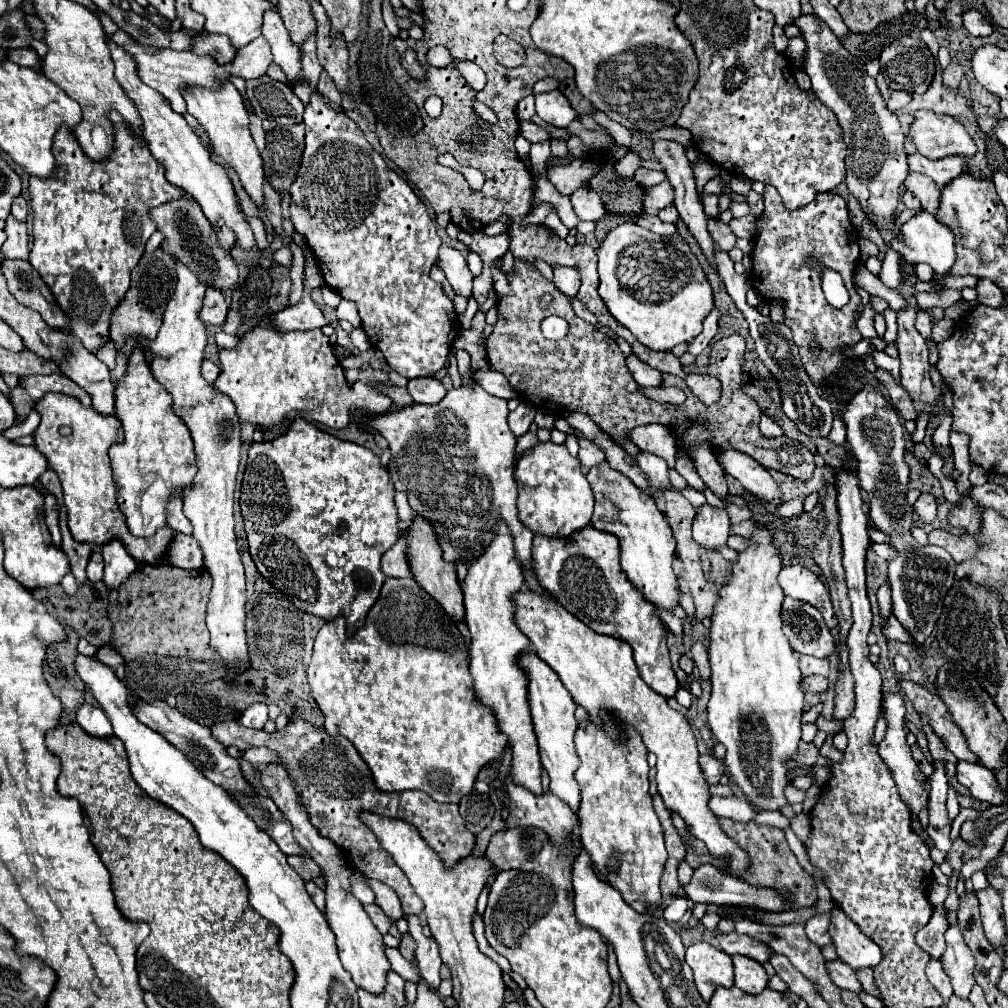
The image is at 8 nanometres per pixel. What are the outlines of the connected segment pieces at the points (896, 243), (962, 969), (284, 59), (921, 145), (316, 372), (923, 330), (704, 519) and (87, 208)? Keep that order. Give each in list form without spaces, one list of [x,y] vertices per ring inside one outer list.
[[[921,212],[901,226],[901,238],[891,240],[891,248],[907,262],[927,262],[937,274],[949,274],[955,262],[955,234],[935,220],[933,214]]]
[[[951,924],[947,928],[945,940],[947,940],[947,950],[945,950],[941,962],[945,966],[945,972],[951,978],[953,992],[957,996],[969,996],[969,992],[975,984],[975,978],[973,978],[975,958],[961,936],[959,924]]]
[[[277,10],[265,12],[263,36],[267,38],[273,52],[273,62],[279,64],[279,68],[283,70],[287,84],[295,86],[297,82],[305,82],[301,68],[301,46],[291,42],[289,32],[283,26],[283,20]]]
[[[915,112],[909,128],[909,136],[917,152],[929,160],[945,156],[973,156],[977,146],[963,124],[953,116],[941,116],[935,112]]]
[[[261,322],[257,328],[253,328],[253,332],[239,336],[239,344],[233,350],[219,348],[219,362],[221,374],[213,386],[233,400],[241,420],[251,422],[255,426],[271,428],[279,424],[289,410],[297,410],[315,414],[317,422],[327,424],[331,428],[345,428],[353,420],[355,410],[359,414],[381,414],[393,406],[391,398],[387,398],[385,394],[373,390],[363,382],[357,382],[353,386],[347,384],[343,368],[339,366],[339,360],[333,354],[333,346],[329,344],[329,338],[321,330],[279,332],[273,324]]]
[[[919,312],[915,320],[915,328],[923,338],[931,336],[931,324],[929,324],[929,312]]]
[[[703,504],[693,520],[693,538],[705,548],[719,548],[725,546],[729,538],[729,526],[731,522],[725,508]]]
[[[111,112],[109,118],[113,120],[113,132],[115,132],[115,136],[113,136],[115,138],[113,140],[113,154],[109,156],[109,160],[101,160],[101,162],[89,160],[83,154],[83,148],[79,146],[79,142],[75,140],[75,136],[69,134],[69,132],[65,132],[61,128],[61,132],[57,132],[57,144],[53,144],[53,156],[57,156],[57,172],[53,172],[53,176],[49,176],[49,180],[33,180],[33,176],[29,178],[29,198],[31,198],[31,210],[33,210],[33,250],[31,250],[29,262],[41,274],[41,278],[49,284],[49,288],[53,290],[53,296],[55,296],[57,304],[71,318],[71,332],[83,342],[83,346],[89,352],[97,352],[107,342],[107,338],[109,338],[109,318],[111,318],[115,306],[123,300],[125,292],[129,290],[131,270],[139,262],[141,254],[145,252],[145,244],[147,244],[149,236],[157,230],[157,226],[153,224],[153,220],[149,216],[149,208],[167,204],[171,200],[179,200],[181,196],[187,194],[183,188],[177,188],[177,186],[169,184],[169,180],[165,180],[165,168],[161,168],[161,164],[157,164],[157,160],[153,160],[153,154],[149,152],[149,148],[137,138],[137,134],[133,132],[133,128],[129,128],[129,124],[125,124],[125,120],[121,120],[121,114],[119,112]]]

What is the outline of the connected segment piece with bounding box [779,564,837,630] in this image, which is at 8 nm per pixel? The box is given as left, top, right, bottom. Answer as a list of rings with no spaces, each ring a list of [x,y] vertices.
[[[785,566],[779,574],[779,584],[785,592],[785,596],[803,600],[811,606],[815,606],[821,614],[825,624],[833,630],[837,628],[837,618],[829,600],[829,592],[823,586],[823,582],[805,566]]]

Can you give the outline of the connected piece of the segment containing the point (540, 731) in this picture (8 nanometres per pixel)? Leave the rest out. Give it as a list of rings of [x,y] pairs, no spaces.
[[[525,652],[521,656],[521,666],[525,668],[529,676],[529,704],[531,704],[531,716],[533,716],[533,726],[535,734],[539,740],[539,754],[541,754],[541,764],[547,770],[551,782],[549,790],[557,794],[563,802],[569,804],[569,808],[577,814],[579,812],[579,802],[581,802],[581,792],[577,788],[575,780],[575,770],[579,768],[581,760],[575,752],[573,744],[573,734],[577,730],[577,720],[575,720],[575,702],[559,676],[533,652]]]

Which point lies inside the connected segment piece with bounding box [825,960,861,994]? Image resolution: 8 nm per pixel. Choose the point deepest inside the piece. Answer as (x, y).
(841, 974)

